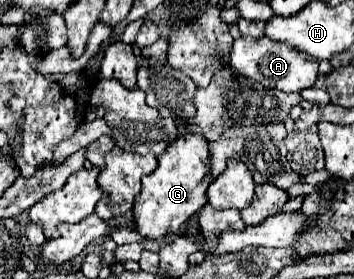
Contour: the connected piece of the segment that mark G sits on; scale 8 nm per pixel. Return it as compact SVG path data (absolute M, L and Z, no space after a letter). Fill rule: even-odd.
M183 135L159 157L155 173L143 177L141 193L135 197L133 221L135 231L143 239L159 239L177 233L179 227L207 203L205 191L211 183L211 163L209 163L209 143L203 135Z

